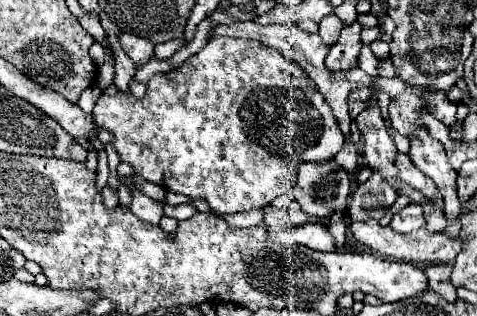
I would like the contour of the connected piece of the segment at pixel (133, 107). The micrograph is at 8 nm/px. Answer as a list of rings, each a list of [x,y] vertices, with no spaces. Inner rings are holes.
[[[227,36],[211,38],[207,46],[185,60],[181,68],[155,74],[147,82],[143,100],[135,100],[131,94],[123,92],[117,92],[117,96],[101,94],[93,108],[93,120],[97,126],[115,134],[113,146],[121,160],[135,168],[135,174],[149,182],[163,184],[177,194],[205,198],[219,214],[267,206],[273,198],[281,196],[281,190],[277,190],[279,184],[293,186],[297,182],[299,162],[329,160],[343,144],[343,132],[329,104],[297,62],[287,60],[281,52],[259,40]]]

